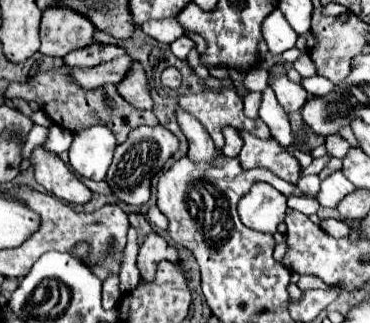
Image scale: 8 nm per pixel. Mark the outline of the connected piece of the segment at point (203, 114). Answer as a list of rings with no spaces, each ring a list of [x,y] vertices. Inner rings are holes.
[[[223,89],[219,93],[215,91],[203,91],[199,95],[185,95],[177,97],[177,103],[191,111],[207,129],[217,149],[223,147],[223,125],[231,125],[235,129],[245,129],[253,133],[259,139],[269,139],[269,127],[259,119],[249,119],[243,113],[243,99],[231,89]]]

